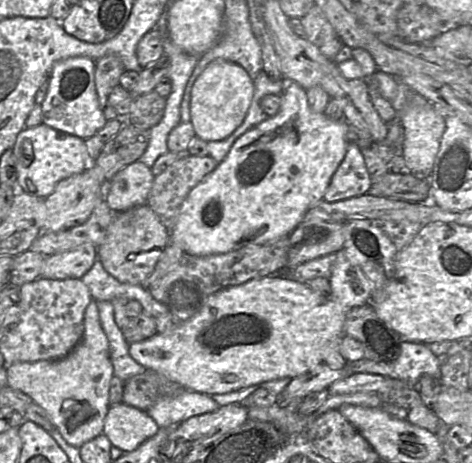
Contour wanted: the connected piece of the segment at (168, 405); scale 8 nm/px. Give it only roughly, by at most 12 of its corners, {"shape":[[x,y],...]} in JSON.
{"shape":[[185,390],[160,397],[146,412],[168,428],[218,407]]}

